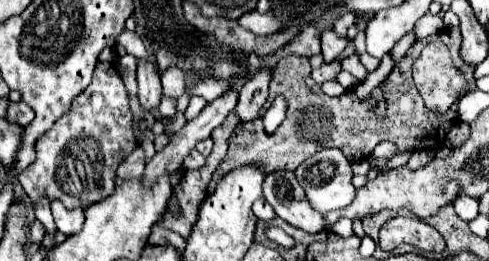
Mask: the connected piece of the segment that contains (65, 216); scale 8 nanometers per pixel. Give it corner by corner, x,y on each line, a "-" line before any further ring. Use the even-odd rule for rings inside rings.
53,201
51,203
51,211
53,211
53,217
55,217
55,225
57,229
63,233
63,235
73,235
77,231
81,231
83,227
83,221
85,221
85,215
83,215
83,209
65,209
61,207
61,203

